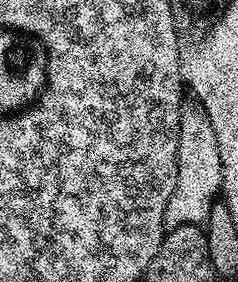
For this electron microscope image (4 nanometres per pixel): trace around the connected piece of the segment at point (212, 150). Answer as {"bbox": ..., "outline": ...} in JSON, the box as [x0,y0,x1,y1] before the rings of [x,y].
{"bbox":[164,106,222,230],"outline":[[[191,106],[183,108],[180,127],[177,129],[177,177],[165,208],[164,227],[167,230],[184,225],[205,224],[222,187],[222,168],[216,133],[206,113],[199,106]]]}

